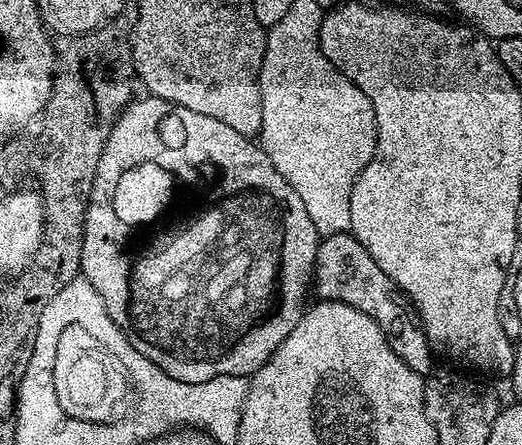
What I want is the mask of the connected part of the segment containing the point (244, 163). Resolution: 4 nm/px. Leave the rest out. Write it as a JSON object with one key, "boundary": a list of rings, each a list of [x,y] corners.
{"boundary":[[[152,94],[142,97],[142,100],[130,99],[118,113],[102,147],[85,206],[80,275],[98,291],[103,306],[107,306],[107,314],[111,314],[115,326],[121,328],[133,349],[171,378],[198,384],[220,376],[252,377],[269,360],[283,338],[291,334],[306,307],[305,291],[311,288],[319,243],[317,227],[315,222],[311,222],[311,214],[307,214],[307,206],[303,206],[299,194],[291,190],[283,174],[277,172],[252,139],[227,126],[227,122],[207,118],[207,114],[199,114],[196,110],[187,110],[187,106],[179,106]]]}

